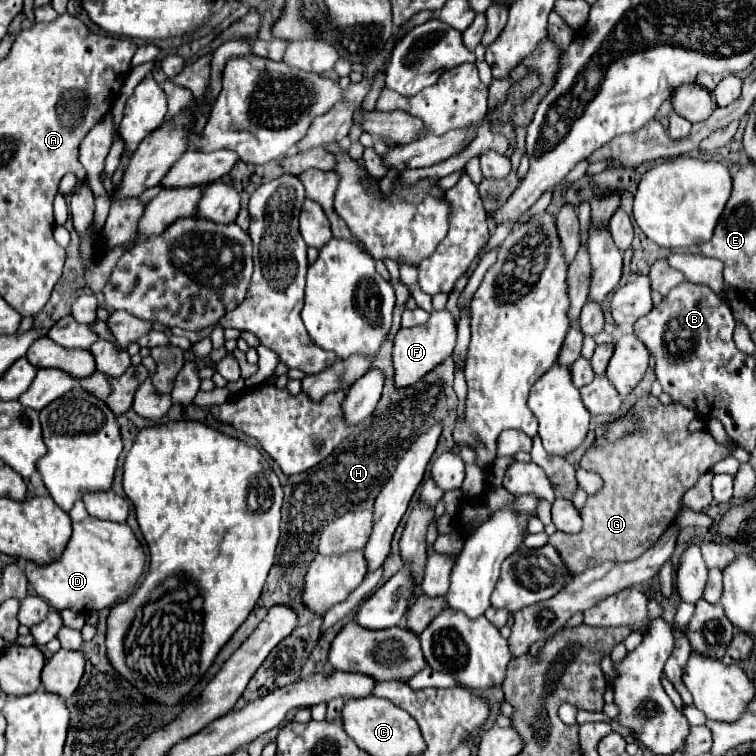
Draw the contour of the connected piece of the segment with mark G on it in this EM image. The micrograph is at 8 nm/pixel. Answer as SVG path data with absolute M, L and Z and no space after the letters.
M653 395L641 397L637 403L637 409L645 413L645 421L633 437L623 437L617 443L603 445L603 449L591 447L583 459L579 461L581 467L595 471L603 479L603 489L597 491L595 495L587 497L585 511L581 509L581 519L583 519L583 529L577 535L567 535L563 531L555 531L549 537L549 543L557 549L561 561L565 563L567 571L571 577L583 573L587 567L601 565L605 561L633 561L647 549L651 549L661 533L671 525L671 521L677 515L677 509L681 507L681 497L687 489L691 489L697 479L707 473L717 461L725 459L729 455L729 449L721 443L717 443L709 431L695 431L691 433L689 421L693 419L693 409L687 409L681 403L671 403L663 405L659 399Z

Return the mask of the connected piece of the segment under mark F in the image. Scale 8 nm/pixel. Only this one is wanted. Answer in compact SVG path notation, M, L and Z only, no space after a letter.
M447 309L433 311L427 325L419 325L417 329L401 329L395 335L395 347L393 347L393 367L395 367L395 387L405 389L413 387L419 379L423 379L429 371L433 371L437 365L441 365L455 347L457 327L453 323L453 317Z

